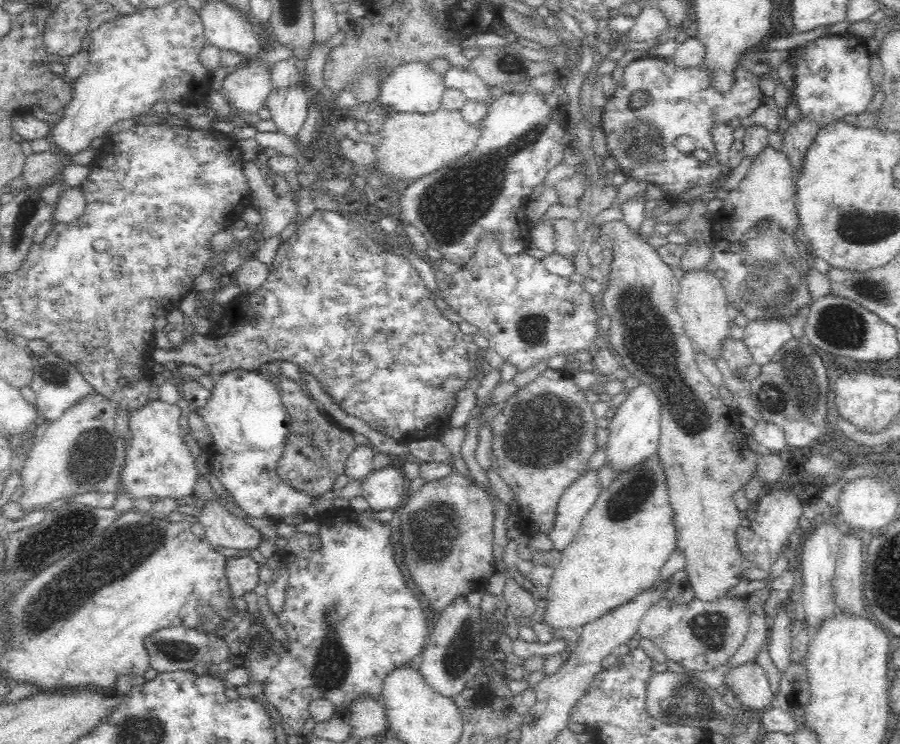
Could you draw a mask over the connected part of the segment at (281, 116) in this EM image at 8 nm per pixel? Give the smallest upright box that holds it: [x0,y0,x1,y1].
[265,86,310,138]

